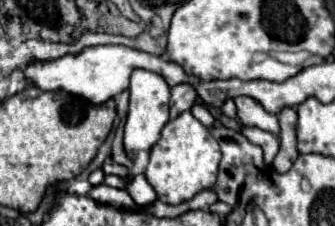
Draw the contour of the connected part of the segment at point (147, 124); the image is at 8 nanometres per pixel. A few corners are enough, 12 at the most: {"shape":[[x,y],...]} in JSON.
{"shape":[[134,70],[124,150],[150,152],[170,120],[162,76]]}

